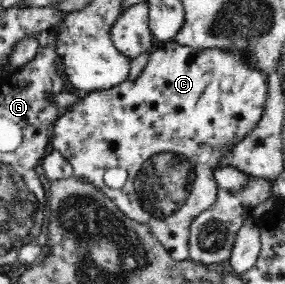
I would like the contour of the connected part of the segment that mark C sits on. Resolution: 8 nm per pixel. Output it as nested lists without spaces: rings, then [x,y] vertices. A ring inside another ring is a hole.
[[[165,42],[160,43],[157,49],[151,53],[147,65],[139,77],[135,77],[132,82],[131,79],[127,78],[118,84],[110,89],[91,91],[89,95],[85,95],[83,99],[79,98],[77,103],[64,109],[53,122],[50,131],[50,145],[53,145],[53,149],[60,151],[61,155],[67,159],[73,167],[74,176],[77,179],[82,179],[99,188],[129,218],[137,220],[139,223],[149,224],[153,234],[159,238],[159,242],[163,244],[169,255],[174,260],[184,263],[190,259],[191,223],[200,213],[207,211],[215,203],[218,183],[214,178],[214,171],[217,170],[217,161],[219,161],[220,155],[226,152],[237,140],[240,140],[254,126],[261,115],[263,105],[265,105],[265,95],[267,95],[265,75],[251,70],[251,66],[245,60],[241,60],[241,56],[237,56],[237,54],[225,54],[217,48],[215,50],[193,50],[191,47]],[[111,168],[121,168],[127,171],[128,178],[120,189],[111,188],[104,182],[104,174]]]

